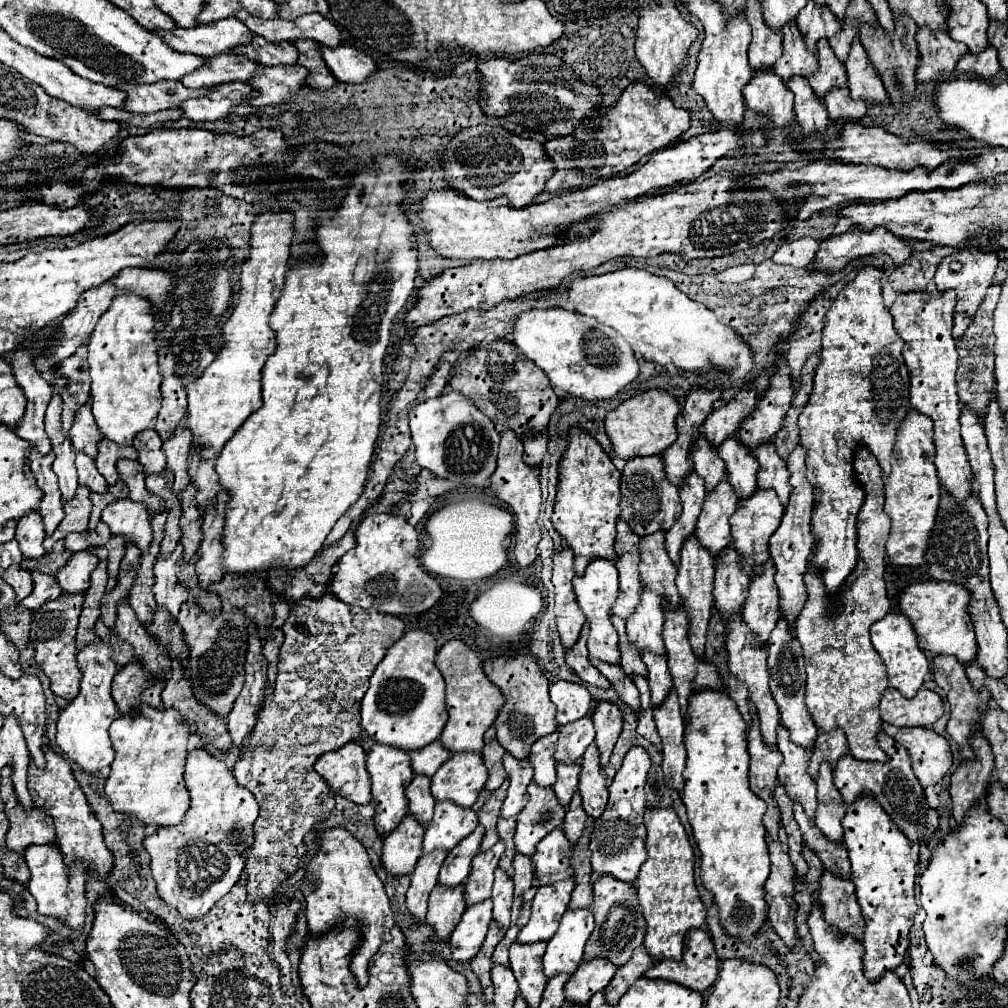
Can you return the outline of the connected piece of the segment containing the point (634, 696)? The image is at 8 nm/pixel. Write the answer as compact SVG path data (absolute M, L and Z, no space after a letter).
M590 658L590 662L610 680L610 684L616 688L620 700L624 704L628 704L634 712L638 712L640 710L640 698L638 698L638 688L634 686L632 678L626 676L618 664L610 664L610 662L602 662L602 660L594 660L594 658Z

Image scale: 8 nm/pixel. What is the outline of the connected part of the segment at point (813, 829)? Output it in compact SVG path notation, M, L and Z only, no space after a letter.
M794 802L794 818L802 830L806 846L818 854L824 868L842 878L850 878L850 862L844 842L830 842L798 802Z

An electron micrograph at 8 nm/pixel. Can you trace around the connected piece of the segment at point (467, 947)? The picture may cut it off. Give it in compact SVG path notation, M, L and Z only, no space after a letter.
M490 898L466 908L466 912L462 914L458 926L454 928L450 936L450 950L452 950L454 960L470 962L478 954L486 938L490 920L492 920L492 900Z

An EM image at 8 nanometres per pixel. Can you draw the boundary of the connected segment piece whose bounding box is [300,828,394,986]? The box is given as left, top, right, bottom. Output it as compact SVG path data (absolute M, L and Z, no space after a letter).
M328 828L318 834L318 852L306 864L306 874L302 878L300 890L306 898L306 918L308 930L312 934L322 934L340 924L344 918L358 918L358 928L362 934L362 942L352 958L350 970L358 978L358 984L368 982L368 962L378 952L382 942L390 940L390 928L394 926L394 914L390 910L388 896L380 878L374 872L372 860L362 846L360 840L354 838L346 828Z

